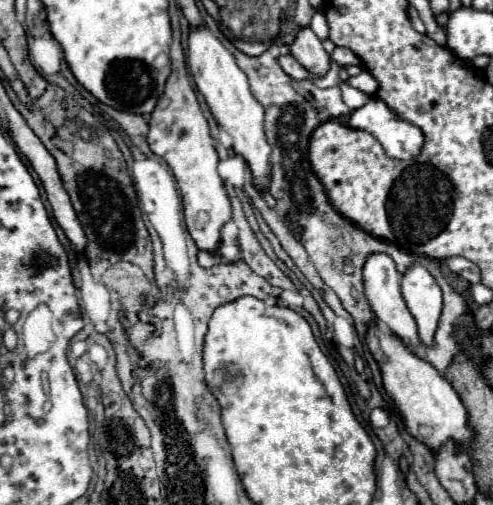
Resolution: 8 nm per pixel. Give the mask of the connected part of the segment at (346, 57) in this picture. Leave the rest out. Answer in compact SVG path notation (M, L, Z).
M336 47L330 57L332 57L332 61L334 61L340 69L342 69L342 67L350 67L350 65L362 67L362 61L360 61L350 49L346 49L346 47Z

